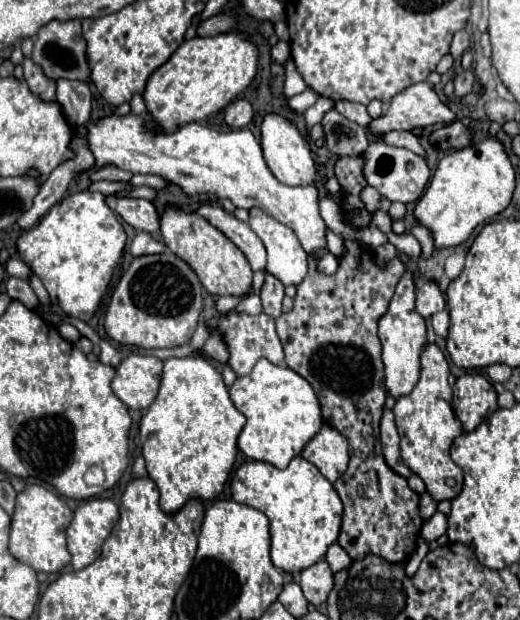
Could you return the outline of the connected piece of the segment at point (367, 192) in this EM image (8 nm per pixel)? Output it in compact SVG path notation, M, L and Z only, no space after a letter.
M366 187L360 197L368 211L388 211L388 207L390 207L390 201L386 197L382 197L374 187Z

